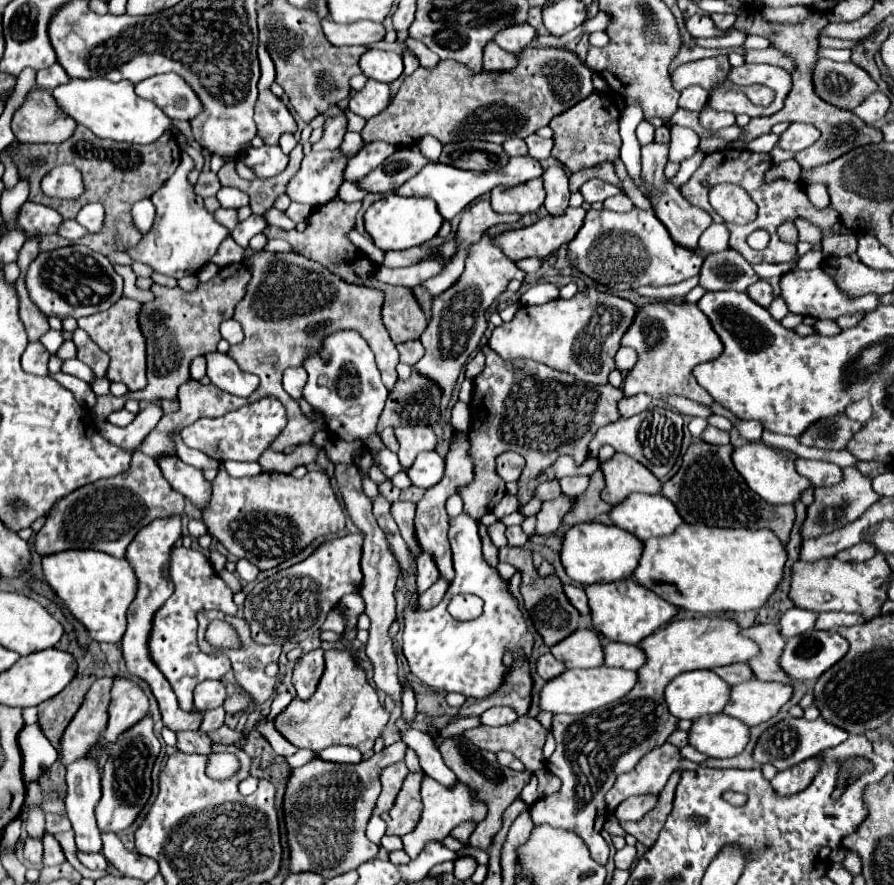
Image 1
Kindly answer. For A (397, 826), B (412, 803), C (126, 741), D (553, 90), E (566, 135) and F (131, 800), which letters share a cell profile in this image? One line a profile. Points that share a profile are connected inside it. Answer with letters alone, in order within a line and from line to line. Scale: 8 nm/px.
A B
C F
D
E

